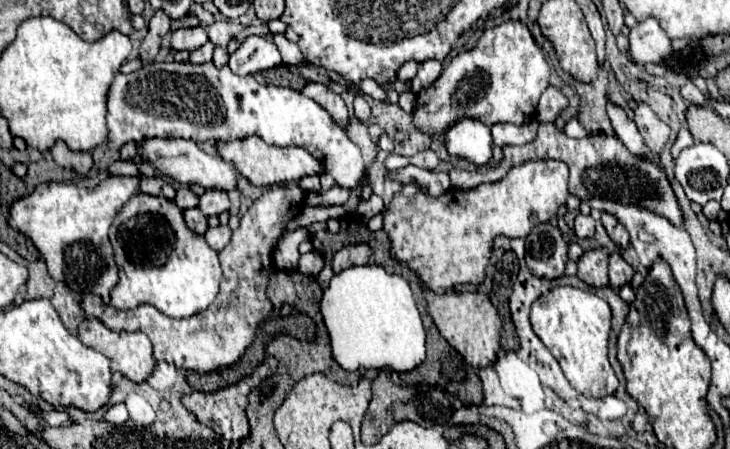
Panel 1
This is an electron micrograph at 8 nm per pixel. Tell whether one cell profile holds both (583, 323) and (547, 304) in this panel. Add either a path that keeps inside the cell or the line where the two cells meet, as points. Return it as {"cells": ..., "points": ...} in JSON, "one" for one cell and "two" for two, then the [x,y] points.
{"cells":"one","points":[[577,325],[569,310]]}

